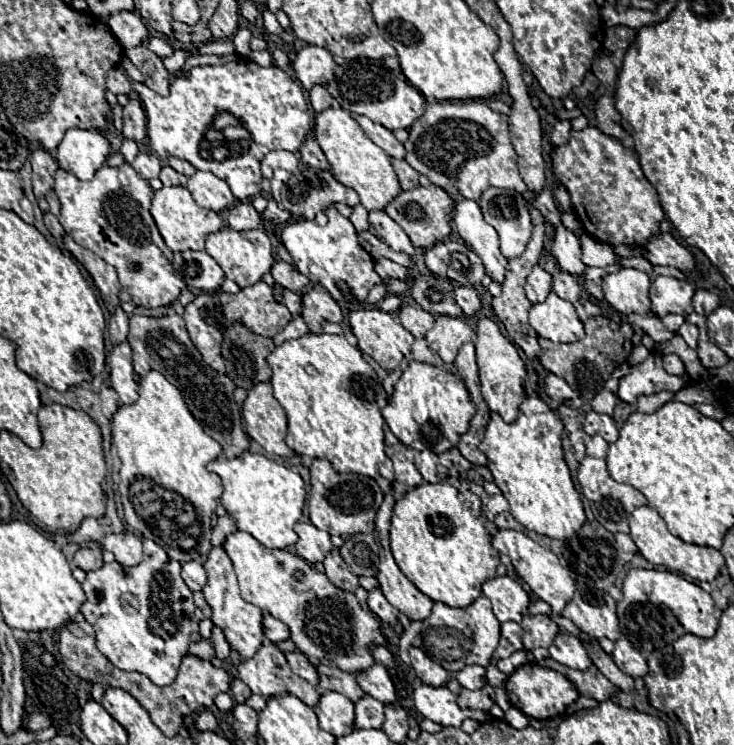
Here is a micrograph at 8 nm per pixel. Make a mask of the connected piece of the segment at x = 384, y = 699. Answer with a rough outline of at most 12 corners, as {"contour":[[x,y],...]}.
{"contour":[[381,663],[357,671],[359,687],[379,699],[397,699],[395,683]]}

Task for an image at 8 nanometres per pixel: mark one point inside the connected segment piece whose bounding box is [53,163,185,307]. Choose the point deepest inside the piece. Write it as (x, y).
(109, 215)

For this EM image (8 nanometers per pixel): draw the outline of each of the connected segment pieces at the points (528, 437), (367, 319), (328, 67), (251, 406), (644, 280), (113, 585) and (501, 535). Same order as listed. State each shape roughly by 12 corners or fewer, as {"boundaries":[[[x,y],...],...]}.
{"boundaries":[[[527,393],[491,413],[479,445],[525,529],[569,539],[585,523],[563,421]],[[381,309],[349,313],[359,349],[393,371],[413,335]],[[307,45],[293,69],[301,85],[331,81],[335,63],[327,49]],[[269,381],[253,385],[243,403],[247,435],[279,457],[287,417]],[[619,269],[603,279],[607,303],[653,315],[649,275]],[[181,565],[89,571],[81,613],[119,669],[171,685],[199,631]],[[497,531],[493,547],[561,613],[575,581],[555,553],[519,531]]]}

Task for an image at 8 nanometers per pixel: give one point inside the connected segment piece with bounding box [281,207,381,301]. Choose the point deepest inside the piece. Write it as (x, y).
(325, 254)

